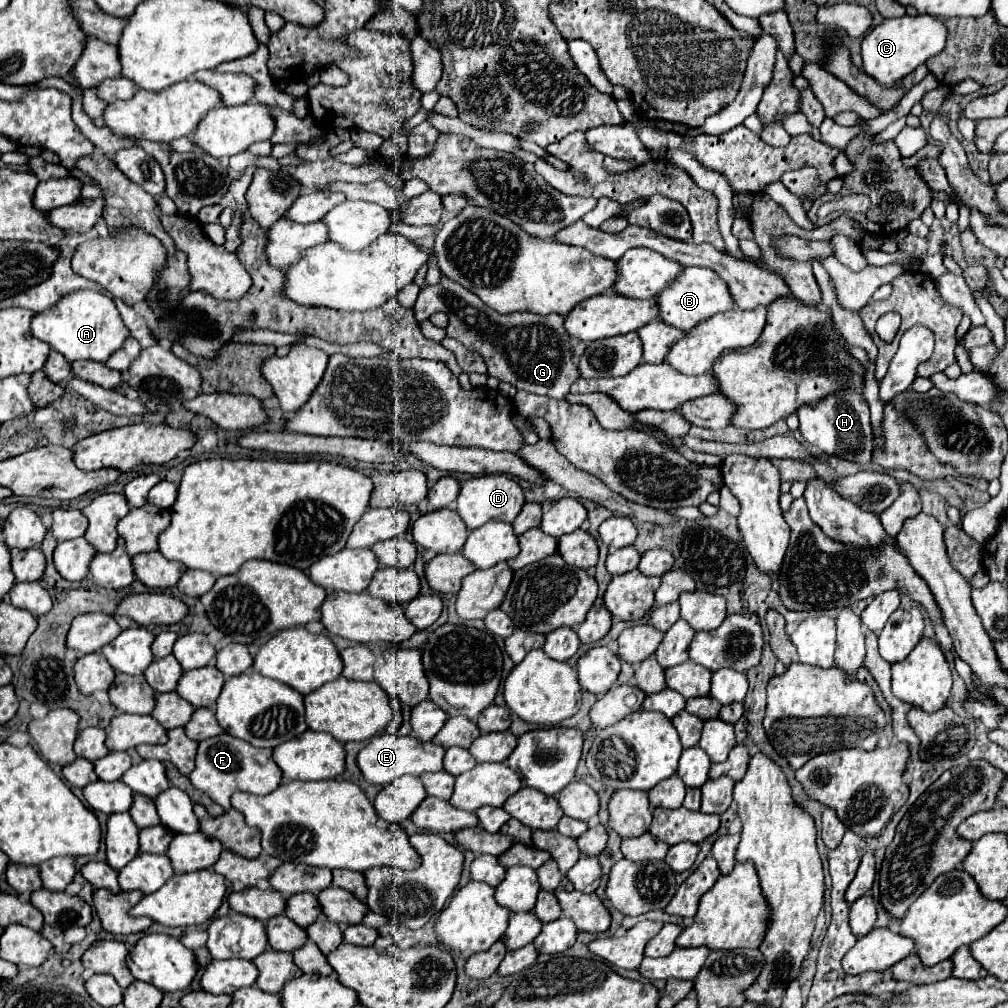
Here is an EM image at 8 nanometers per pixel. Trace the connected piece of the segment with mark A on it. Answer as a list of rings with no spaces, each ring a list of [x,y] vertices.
[[[73,291],[63,297],[57,307],[37,313],[33,319],[33,335],[49,343],[51,349],[65,355],[69,361],[91,359],[105,363],[129,337],[115,303],[111,297],[97,291]]]

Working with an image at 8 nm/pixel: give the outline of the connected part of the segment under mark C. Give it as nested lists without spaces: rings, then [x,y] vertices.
[[[903,15],[899,19],[883,19],[877,27],[867,31],[861,43],[863,69],[871,75],[879,85],[889,87],[895,81],[903,79],[917,65],[925,63],[929,57],[941,53],[947,43],[947,27],[941,19],[933,15]]]

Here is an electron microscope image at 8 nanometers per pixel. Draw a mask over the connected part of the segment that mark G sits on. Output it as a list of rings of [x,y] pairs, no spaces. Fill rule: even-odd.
[[[443,277],[439,285],[427,285],[421,289],[413,311],[417,321],[429,319],[437,311],[447,313],[447,337],[457,339],[469,351],[483,355],[489,369],[487,373],[515,385],[517,389],[541,393],[553,399],[565,399],[569,395],[571,383],[581,377],[579,367],[573,363],[571,335],[565,329],[565,315],[537,315],[529,311],[503,315],[489,309],[475,293],[449,281],[447,277]]]

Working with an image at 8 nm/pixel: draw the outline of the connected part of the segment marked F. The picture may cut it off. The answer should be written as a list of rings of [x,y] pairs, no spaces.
[[[221,733],[199,743],[195,771],[189,775],[189,779],[195,789],[207,793],[215,803],[219,803],[227,811],[231,795],[235,791],[249,791],[255,795],[267,795],[269,791],[275,791],[281,783],[281,769],[275,765],[271,749],[257,749],[247,741]]]

